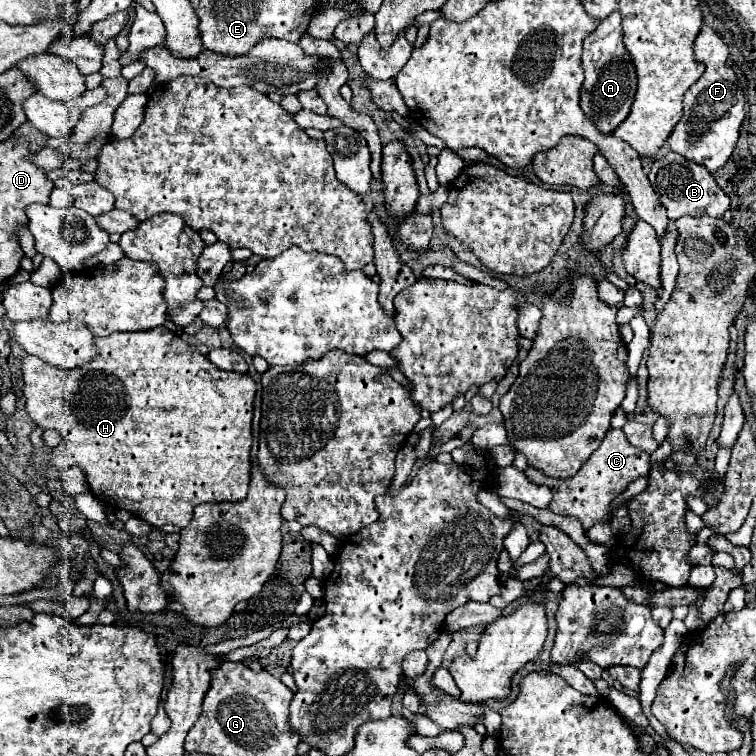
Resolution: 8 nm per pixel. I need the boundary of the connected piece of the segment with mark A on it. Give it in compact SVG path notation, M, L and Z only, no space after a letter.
M612 13L604 21L598 23L596 31L584 39L584 53L582 53L582 67L586 73L582 91L580 91L580 107L584 115L602 131L612 133L630 113L630 105L636 95L638 75L632 63L630 53L622 43L622 15Z

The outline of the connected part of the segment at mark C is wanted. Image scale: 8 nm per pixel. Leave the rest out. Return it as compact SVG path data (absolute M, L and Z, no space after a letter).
M610 429L602 441L602 445L592 453L592 457L588 459L588 463L584 463L584 469L580 469L580 473L576 473L570 479L554 479L548 477L544 473L540 473L540 469L536 471L534 467L526 467L524 471L528 475L530 481L548 485L554 493L554 501L550 507L558 507L560 515L576 515L584 529L588 531L594 523L602 521L610 509L610 501L620 495L628 483L636 481L638 477L644 477L650 473L650 455L646 451L640 451L636 447L632 447L626 439L626 435L622 433L622 429Z

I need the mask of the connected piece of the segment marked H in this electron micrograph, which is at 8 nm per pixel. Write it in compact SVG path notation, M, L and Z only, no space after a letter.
M166 327L148 329L144 333L112 333L102 339L94 339L96 347L100 349L100 357L96 361L90 361L82 369L56 369L48 363L44 363L38 357L26 357L22 363L24 373L24 395L26 395L26 409L32 417L32 421L42 429L56 429L62 435L62 441L58 447L50 451L48 467L62 471L68 467L80 467L86 475L86 483L92 491L92 495L116 509L130 511L134 517L144 519L152 527L162 527L166 523L186 527L192 519L194 507L200 503L220 503L220 501L240 501L248 493L250 483L250 445L252 445L252 409L254 409L254 393L256 383L250 375L240 373L228 373L216 369L208 357L204 357L196 347L184 343L176 333L168 331Z

